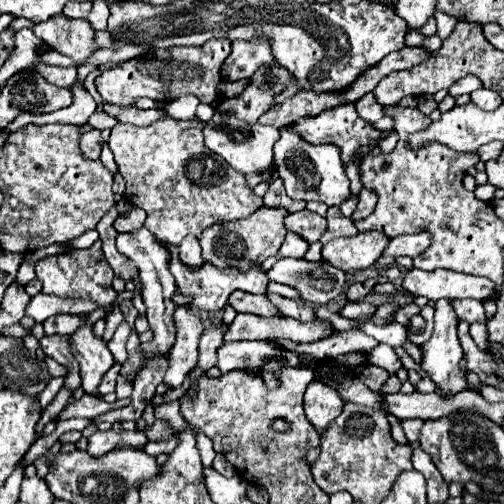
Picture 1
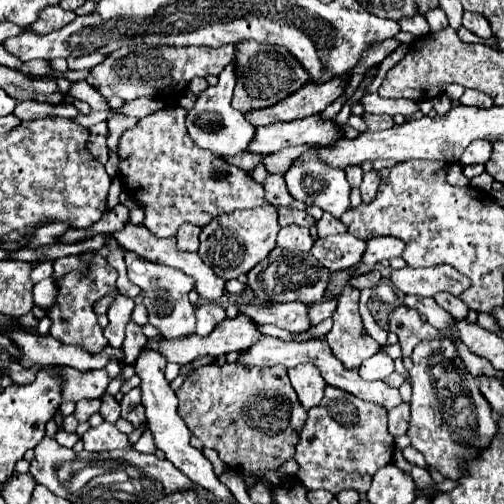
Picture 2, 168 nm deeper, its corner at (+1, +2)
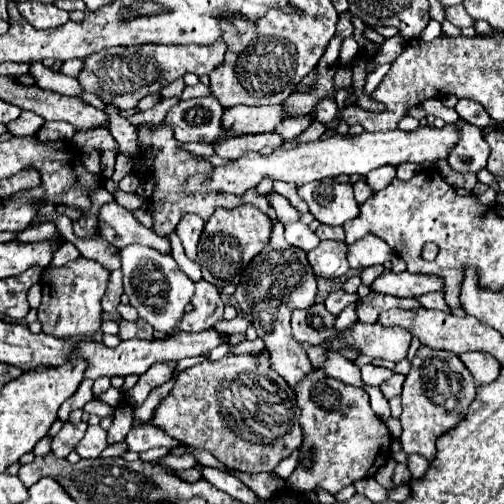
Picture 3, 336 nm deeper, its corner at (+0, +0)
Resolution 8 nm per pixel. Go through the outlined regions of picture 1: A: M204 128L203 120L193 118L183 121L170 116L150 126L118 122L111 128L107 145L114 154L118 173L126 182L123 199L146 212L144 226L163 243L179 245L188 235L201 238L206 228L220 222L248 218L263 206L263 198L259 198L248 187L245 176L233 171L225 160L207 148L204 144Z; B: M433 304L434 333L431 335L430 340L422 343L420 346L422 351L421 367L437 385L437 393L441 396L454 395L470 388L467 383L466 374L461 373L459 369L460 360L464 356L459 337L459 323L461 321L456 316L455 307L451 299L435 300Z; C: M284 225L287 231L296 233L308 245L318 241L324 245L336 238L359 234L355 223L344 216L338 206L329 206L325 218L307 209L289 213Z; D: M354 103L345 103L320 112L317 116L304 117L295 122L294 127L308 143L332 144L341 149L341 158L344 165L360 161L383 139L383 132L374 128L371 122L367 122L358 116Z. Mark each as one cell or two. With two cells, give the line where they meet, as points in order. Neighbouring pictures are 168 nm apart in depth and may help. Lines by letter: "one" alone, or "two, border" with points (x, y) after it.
A: one
B: one
C: two, border (325, 216), (327, 227), (319, 237), (319, 240)
D: one

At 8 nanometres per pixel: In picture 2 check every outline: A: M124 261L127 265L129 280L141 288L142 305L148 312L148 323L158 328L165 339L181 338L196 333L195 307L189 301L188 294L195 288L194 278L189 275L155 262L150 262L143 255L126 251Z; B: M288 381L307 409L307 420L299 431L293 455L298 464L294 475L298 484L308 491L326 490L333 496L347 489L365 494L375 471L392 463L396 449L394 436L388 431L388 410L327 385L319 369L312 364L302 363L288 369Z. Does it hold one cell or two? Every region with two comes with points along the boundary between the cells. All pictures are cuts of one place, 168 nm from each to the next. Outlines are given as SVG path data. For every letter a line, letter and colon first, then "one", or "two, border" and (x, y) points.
A: one
B: two, border (326, 384), (323, 387), (320, 400), (307, 410)

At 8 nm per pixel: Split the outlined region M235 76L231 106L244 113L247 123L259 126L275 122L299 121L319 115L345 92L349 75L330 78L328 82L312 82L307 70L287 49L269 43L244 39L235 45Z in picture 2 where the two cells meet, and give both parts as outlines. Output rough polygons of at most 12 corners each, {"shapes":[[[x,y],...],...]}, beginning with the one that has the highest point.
{"shapes":[[[235,45],[231,106],[244,113],[310,82],[287,49]],[[349,75],[307,82],[273,106],[244,112],[259,126],[319,115]]]}

